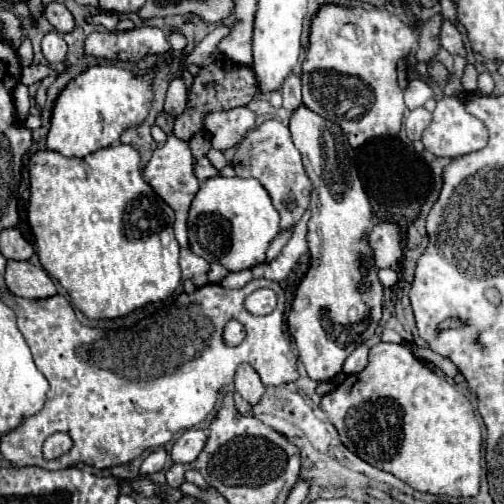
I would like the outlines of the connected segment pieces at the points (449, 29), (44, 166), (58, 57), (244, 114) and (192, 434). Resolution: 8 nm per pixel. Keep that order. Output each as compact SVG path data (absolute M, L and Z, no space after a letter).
M444 21L442 23L442 31L440 31L440 45L448 51L448 53L456 53L456 55L464 55L464 43L462 43L462 33L458 31L458 27L454 27L452 23Z
M110 145L86 155L84 159L68 159L56 151L36 151L30 157L28 171L28 223L36 237L40 263L54 279L58 279L72 297L72 303L88 319L116 319L174 293L180 283L180 245L172 228L174 211L144 181L140 153L132 145Z
M47 33L42 39L41 49L48 63L64 61L64 39L58 33Z
M248 107L228 111L210 111L204 117L204 129L210 133L210 143L218 151L238 145L248 131L256 127L256 113Z
M206 429L184 431L170 451L172 461L174 463L192 463L200 455L200 451L204 449L206 441L208 441L208 431Z

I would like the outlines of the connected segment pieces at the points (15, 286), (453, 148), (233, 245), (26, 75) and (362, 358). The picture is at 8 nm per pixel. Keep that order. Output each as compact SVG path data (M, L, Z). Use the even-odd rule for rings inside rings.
M8 261L6 285L14 295L24 299L46 299L56 295L56 285L50 275L30 261Z
M442 97L434 109L432 123L422 133L422 143L426 151L434 153L436 157L450 157L450 159L466 153L474 153L482 149L486 141L488 141L488 129L484 127L482 121L478 121L464 109L464 103L458 97Z
M210 177L198 189L188 215L190 249L206 261L218 261L228 271L252 269L264 261L266 247L278 235L278 213L266 189L256 179Z
M30 65L30 67L24 67L24 69L22 69L20 83L34 85L34 83L38 83L42 77L46 77L46 75L54 75L54 71L52 71L48 65Z
M366 343L358 345L354 349L354 353L344 361L344 373L346 375L352 375L352 373L360 373L366 365L368 365L368 353L370 353L370 347Z

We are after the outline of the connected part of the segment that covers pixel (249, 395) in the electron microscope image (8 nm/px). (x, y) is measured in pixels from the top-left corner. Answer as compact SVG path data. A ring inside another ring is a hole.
M240 365L238 373L236 373L236 391L250 405L256 405L262 399L264 385L262 385L258 373L250 365Z

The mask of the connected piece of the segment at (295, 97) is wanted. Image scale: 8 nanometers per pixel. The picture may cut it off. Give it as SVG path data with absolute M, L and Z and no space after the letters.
M290 73L290 77L282 83L282 97L284 97L284 109L294 111L296 105L302 105L302 95L300 95L300 77Z

